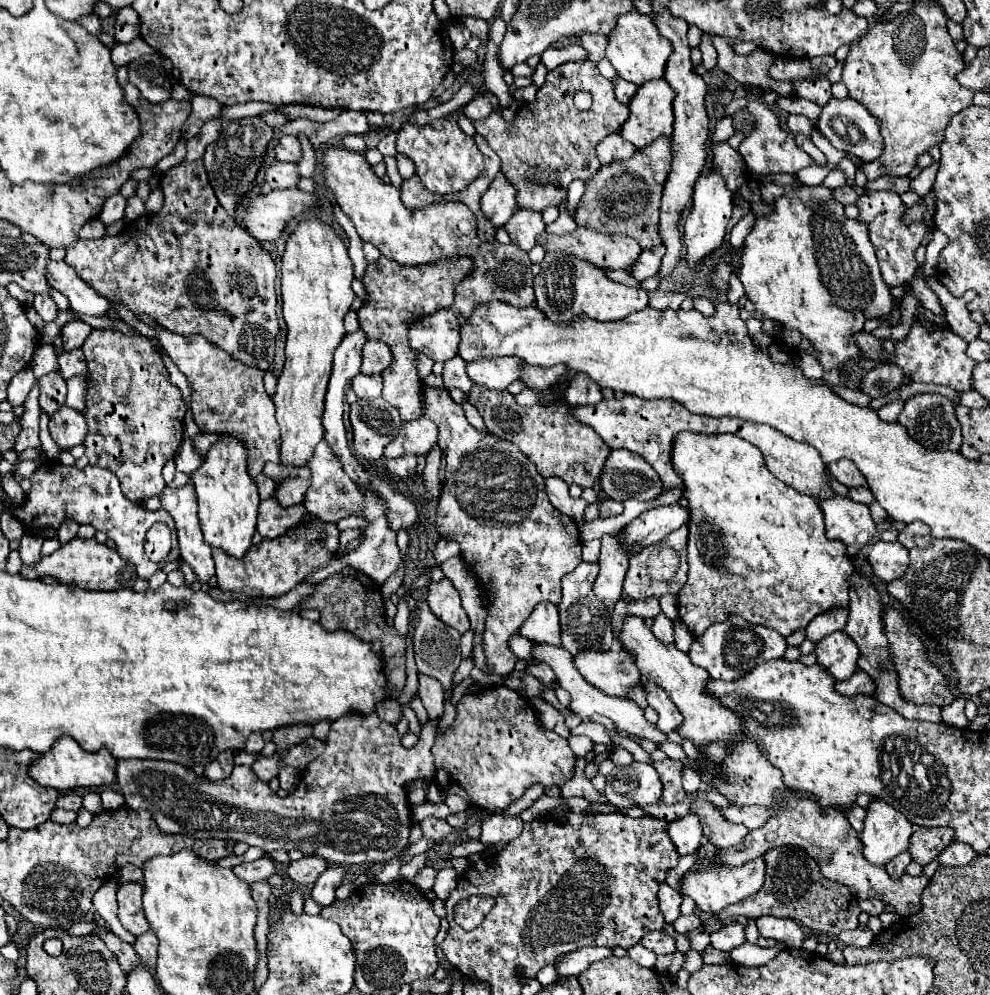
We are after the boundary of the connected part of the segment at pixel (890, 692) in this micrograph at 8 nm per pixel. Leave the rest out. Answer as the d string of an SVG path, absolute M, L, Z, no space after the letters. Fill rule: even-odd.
M855 574L851 578L851 610L849 610L847 626L843 630L859 646L859 650L861 650L861 670L869 672L873 682L877 684L875 698L879 698L879 702L883 702L885 706L891 706L903 718L923 720L923 722L941 722L941 708L937 708L937 706L917 706L917 704L901 702L901 696L897 694L897 672L893 670L893 664L887 660L889 658L889 650L887 650L885 630L881 626L881 600L879 600L879 594L877 594L873 582L867 576L863 576L863 574Z

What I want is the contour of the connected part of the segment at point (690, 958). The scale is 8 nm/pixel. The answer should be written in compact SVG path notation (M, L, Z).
M689 950L689 952L685 954L683 970L687 970L687 972L695 972L695 970L699 970L701 966L703 966L703 956L701 956L699 952L695 952L695 950Z

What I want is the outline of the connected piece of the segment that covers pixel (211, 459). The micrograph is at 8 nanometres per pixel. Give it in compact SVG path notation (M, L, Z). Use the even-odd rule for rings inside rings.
M221 436L221 440L215 442L213 448L207 452L205 462L193 472L193 484L199 498L199 520L205 542L211 548L219 548L233 558L243 558L255 534L259 508L257 486L247 474L245 446L229 436Z

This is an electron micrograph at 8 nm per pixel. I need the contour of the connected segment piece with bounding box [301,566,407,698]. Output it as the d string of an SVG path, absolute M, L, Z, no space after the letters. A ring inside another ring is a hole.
M351 566L343 568L339 574L333 574L331 578L323 580L315 594L309 596L303 604L303 608L317 608L321 612L321 624L325 626L325 630L349 630L353 634L357 634L361 640L365 642L373 642L373 640L381 640L383 644L383 654L387 658L387 684L395 686L395 696L397 698L405 686L405 636L401 636L395 628L387 626L385 622L385 608L383 608L383 596L379 586L367 578L365 574L361 574L359 570L353 570Z

